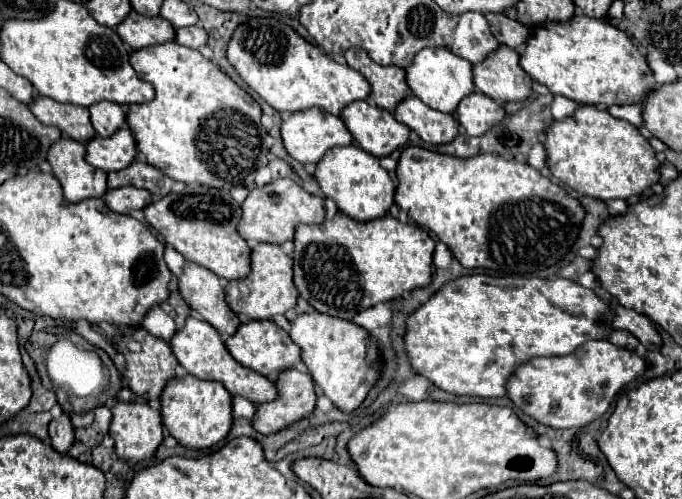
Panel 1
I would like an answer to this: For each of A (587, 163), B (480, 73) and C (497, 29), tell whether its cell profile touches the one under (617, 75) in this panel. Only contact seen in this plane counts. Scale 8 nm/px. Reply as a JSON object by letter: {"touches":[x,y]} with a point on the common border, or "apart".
{"A":{"touches":[594,104]},"B":{"touches":[522,69]},"C":{"touches":[526,40]}}

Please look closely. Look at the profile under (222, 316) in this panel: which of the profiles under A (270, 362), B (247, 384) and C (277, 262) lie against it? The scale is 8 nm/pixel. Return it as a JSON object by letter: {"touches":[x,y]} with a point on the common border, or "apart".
{"A":{"touches":[233,332]},"B":{"touches":[209,324]},"C":{"touches":[227,304]}}

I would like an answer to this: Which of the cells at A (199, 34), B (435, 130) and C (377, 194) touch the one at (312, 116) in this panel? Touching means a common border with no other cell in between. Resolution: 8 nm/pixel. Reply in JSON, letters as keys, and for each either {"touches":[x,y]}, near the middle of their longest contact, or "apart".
{"A":"apart","B":"apart","C":{"touches":[332,147]}}

